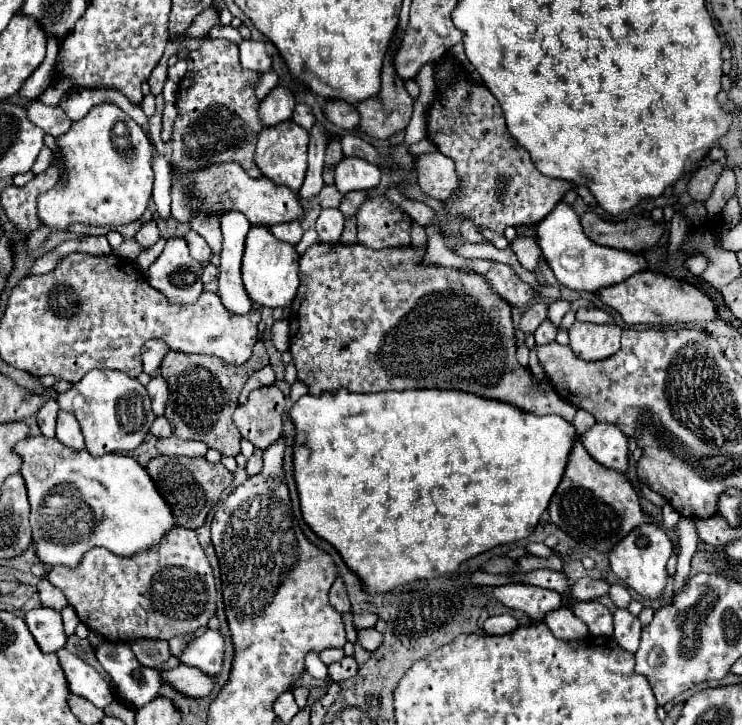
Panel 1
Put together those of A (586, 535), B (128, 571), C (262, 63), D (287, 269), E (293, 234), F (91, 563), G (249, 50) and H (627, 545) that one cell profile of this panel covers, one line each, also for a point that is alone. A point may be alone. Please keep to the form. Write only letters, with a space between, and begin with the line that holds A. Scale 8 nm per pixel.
A
B F
C G
D
E
H

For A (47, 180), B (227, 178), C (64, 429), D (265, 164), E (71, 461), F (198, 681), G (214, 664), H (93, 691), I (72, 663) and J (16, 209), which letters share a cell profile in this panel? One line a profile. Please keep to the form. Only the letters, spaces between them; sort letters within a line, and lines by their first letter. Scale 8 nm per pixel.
A J
B
C
D
E
F
G
H I

